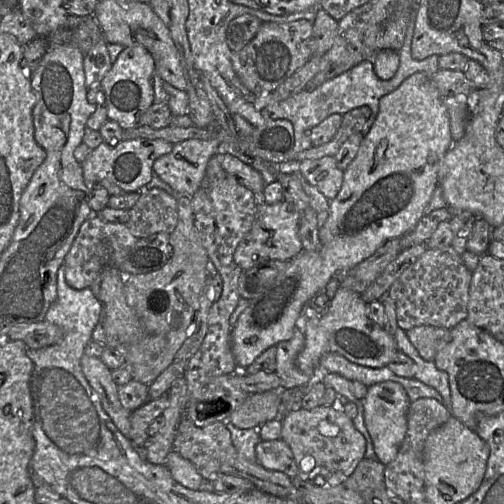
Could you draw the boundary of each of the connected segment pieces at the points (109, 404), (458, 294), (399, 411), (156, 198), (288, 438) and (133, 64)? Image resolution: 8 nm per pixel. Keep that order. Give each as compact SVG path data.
M85 354L81 357L81 367L88 383L99 395L105 412L120 432L129 438L130 414L133 411L128 411L122 406L118 397L118 385L112 378L112 370L100 357Z
M453 247L427 249L412 265L402 272L387 290L386 295L395 304L398 326L404 331L422 325L451 329L466 319L472 273L466 268L461 255Z
M385 381L369 386L361 402L364 408L364 423L372 440L376 459L386 467L394 461L405 439L411 401L400 384Z
M156 187L141 191L139 200L128 211L130 213L130 219L127 222L127 226L137 239L160 232L170 235L178 222L177 199L165 190Z
M318 406L311 410L299 408L289 411L281 418L283 440L291 449L297 465L297 476L305 482L312 482L321 475L327 486L343 483L363 460L366 440L355 428L353 420L342 408Z
M143 46L125 47L101 81L106 97L108 120L117 122L123 129L139 125L140 117L155 103L153 76L156 65L153 56Z

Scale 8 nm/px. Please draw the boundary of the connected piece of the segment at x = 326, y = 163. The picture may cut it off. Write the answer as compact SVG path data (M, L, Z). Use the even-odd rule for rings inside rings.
M334 156L303 160L297 167L302 178L316 187L329 201L339 192L344 171L337 167Z

